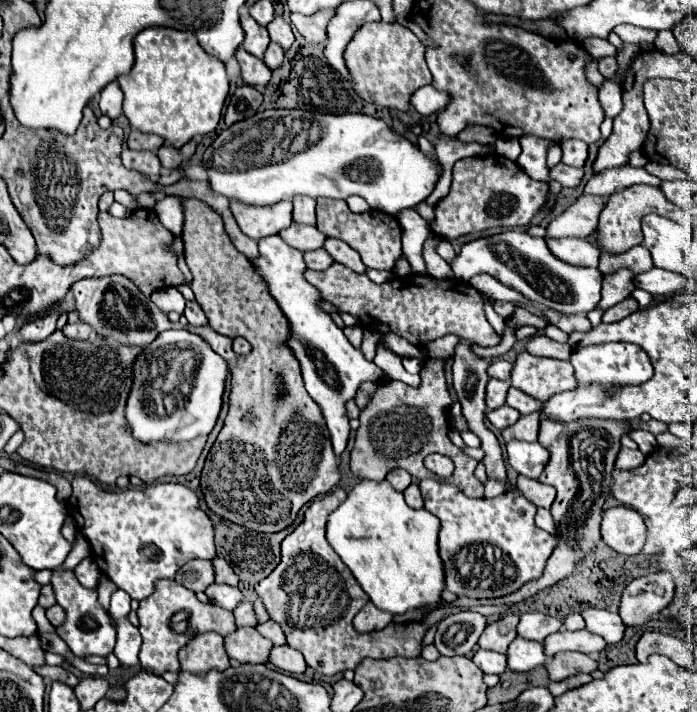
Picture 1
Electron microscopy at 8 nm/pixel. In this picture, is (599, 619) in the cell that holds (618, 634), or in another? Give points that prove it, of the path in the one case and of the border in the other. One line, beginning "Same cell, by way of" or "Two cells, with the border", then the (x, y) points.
Same cell, by way of (607, 625)

